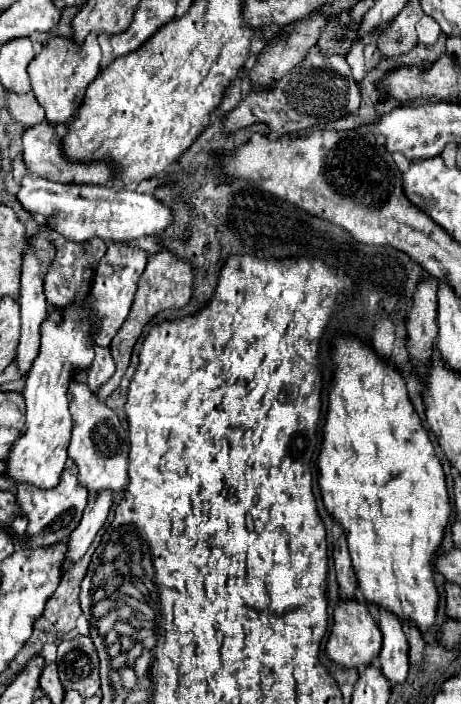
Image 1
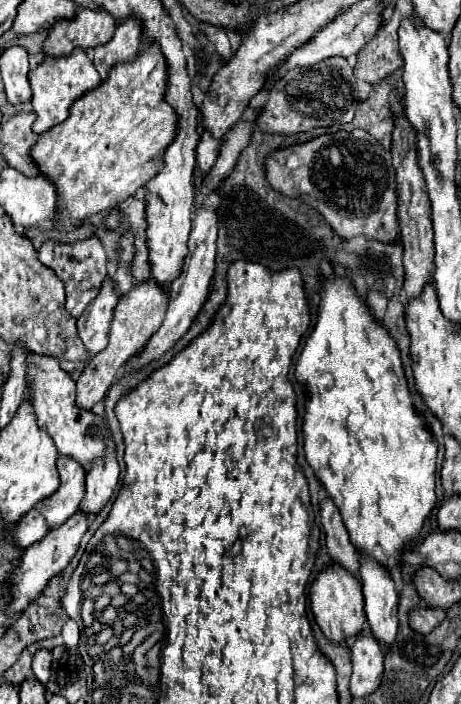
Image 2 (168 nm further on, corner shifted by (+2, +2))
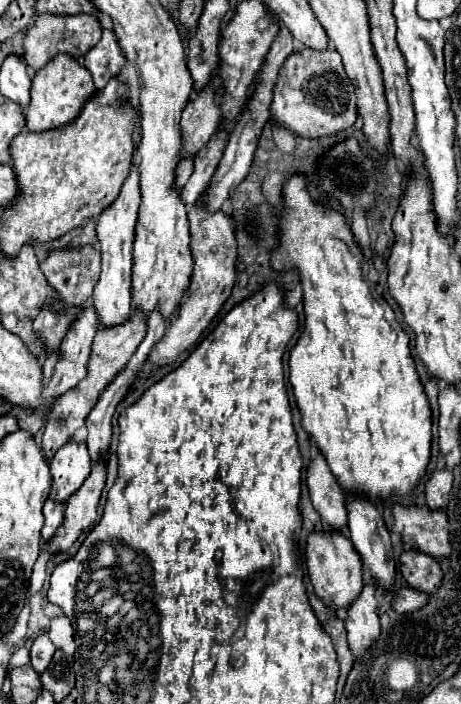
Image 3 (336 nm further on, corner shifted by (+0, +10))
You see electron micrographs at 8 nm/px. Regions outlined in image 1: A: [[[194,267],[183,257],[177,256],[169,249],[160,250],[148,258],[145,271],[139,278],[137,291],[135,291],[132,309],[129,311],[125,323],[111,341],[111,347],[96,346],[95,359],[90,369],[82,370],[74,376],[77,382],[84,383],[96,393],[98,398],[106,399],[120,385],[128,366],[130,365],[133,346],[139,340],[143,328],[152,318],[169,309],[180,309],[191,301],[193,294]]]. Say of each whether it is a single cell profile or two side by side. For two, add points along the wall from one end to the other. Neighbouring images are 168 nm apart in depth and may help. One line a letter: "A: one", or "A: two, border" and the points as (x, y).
A: two, border (110, 347), (115, 369), (109, 379), (98, 388), (97, 392)

